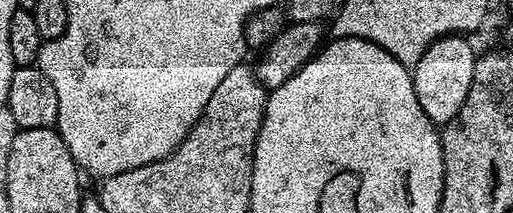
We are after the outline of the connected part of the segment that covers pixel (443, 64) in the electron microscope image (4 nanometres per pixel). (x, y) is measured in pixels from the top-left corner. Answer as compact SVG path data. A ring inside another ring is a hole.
M447 35L436 39L422 54L411 69L414 94L418 94L418 106L433 124L443 126L450 123L462 110L462 102L470 94L474 82L474 66L477 53L467 44L463 35Z

